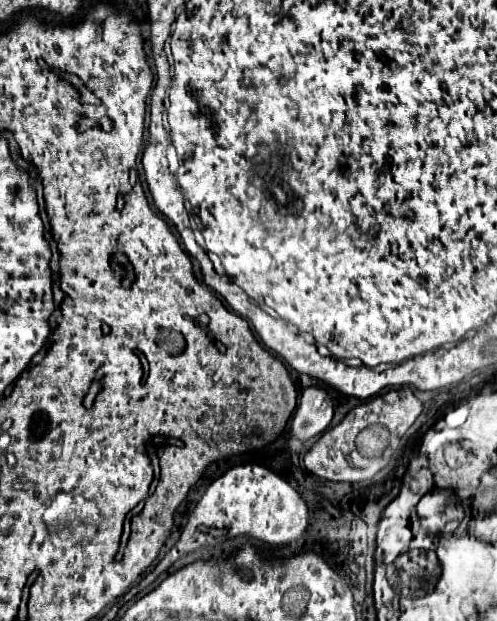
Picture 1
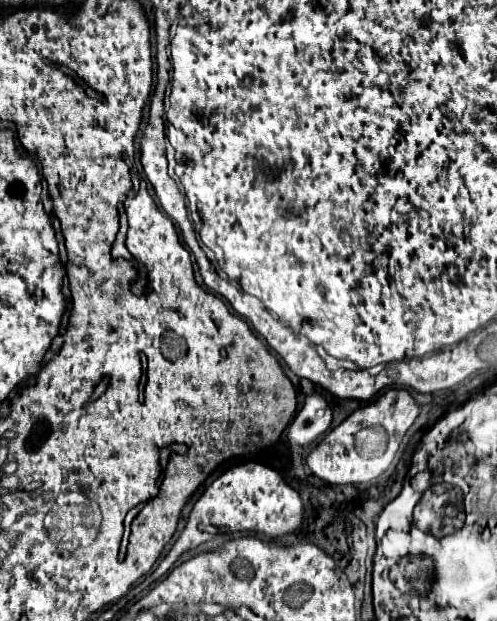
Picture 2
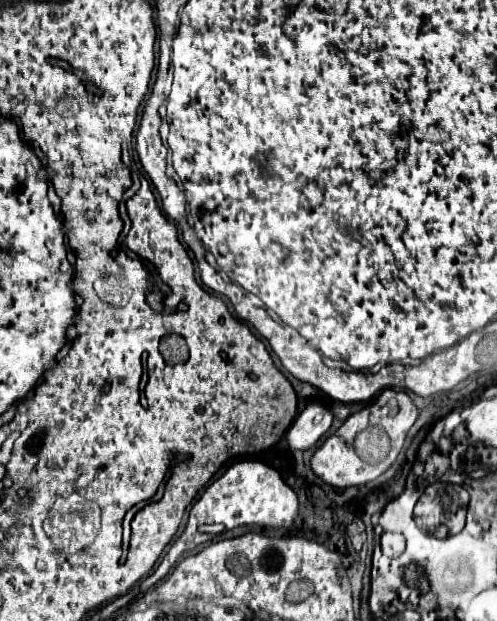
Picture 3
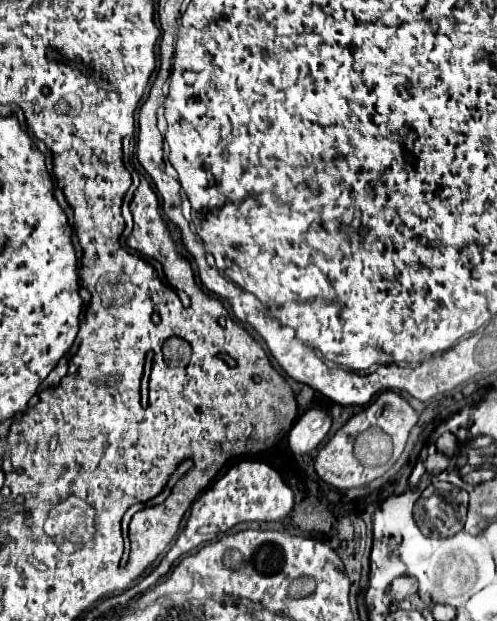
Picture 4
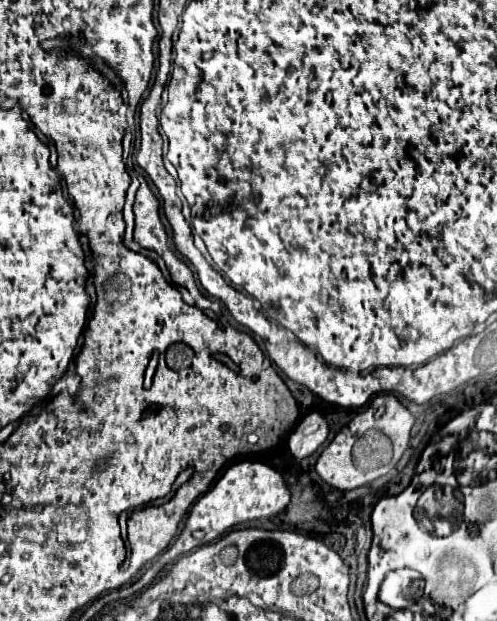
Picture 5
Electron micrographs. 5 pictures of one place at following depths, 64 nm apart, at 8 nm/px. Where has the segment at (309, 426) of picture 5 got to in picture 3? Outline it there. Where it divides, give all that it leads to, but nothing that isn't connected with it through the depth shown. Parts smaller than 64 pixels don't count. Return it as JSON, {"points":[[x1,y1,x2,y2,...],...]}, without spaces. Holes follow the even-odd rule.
{"points":[[318,402,306,406,306,410,294,420,286,438,292,450,308,450,312,448,330,428,332,414]]}

